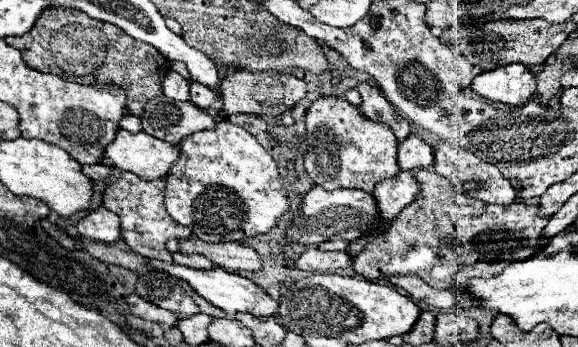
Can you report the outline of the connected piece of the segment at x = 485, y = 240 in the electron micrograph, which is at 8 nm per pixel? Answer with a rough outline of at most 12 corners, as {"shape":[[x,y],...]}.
{"shape":[[420,194],[354,258],[368,280],[458,288],[536,254],[538,206]]}

